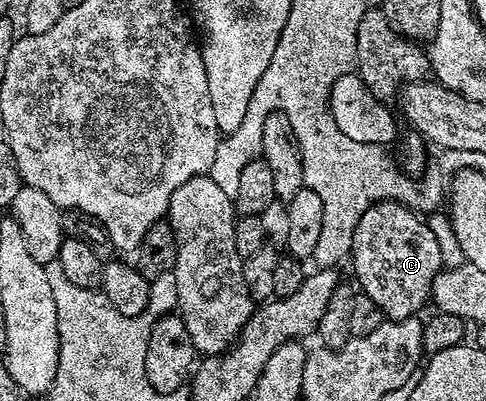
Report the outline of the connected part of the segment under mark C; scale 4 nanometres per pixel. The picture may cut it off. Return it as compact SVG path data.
M377 200L364 211L362 218L358 218L358 226L354 226L350 265L356 271L355 283L359 291L374 298L374 306L381 308L389 320L405 320L407 316L416 316L419 308L429 303L432 284L446 264L435 230L420 220L423 219L411 208L396 200Z

